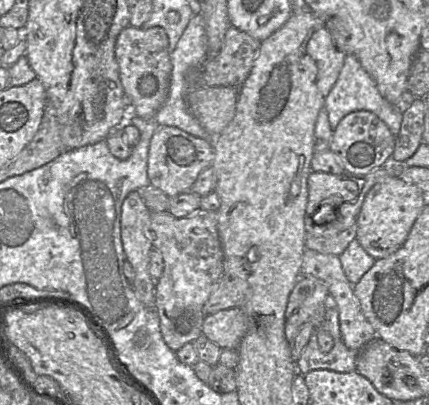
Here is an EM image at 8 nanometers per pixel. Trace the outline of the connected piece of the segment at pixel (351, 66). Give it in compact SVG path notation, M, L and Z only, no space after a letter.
M354 55L346 56L339 77L325 100L325 109L328 112L330 126L333 131L346 115L360 110L376 114L388 126L395 137L398 136L403 121L403 112L382 96L375 80Z

